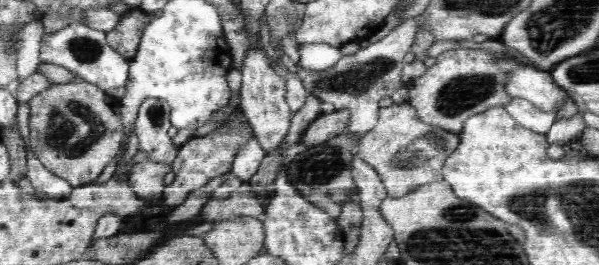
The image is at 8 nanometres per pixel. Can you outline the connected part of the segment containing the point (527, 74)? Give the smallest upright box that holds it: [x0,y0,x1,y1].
[504,66,568,109]

